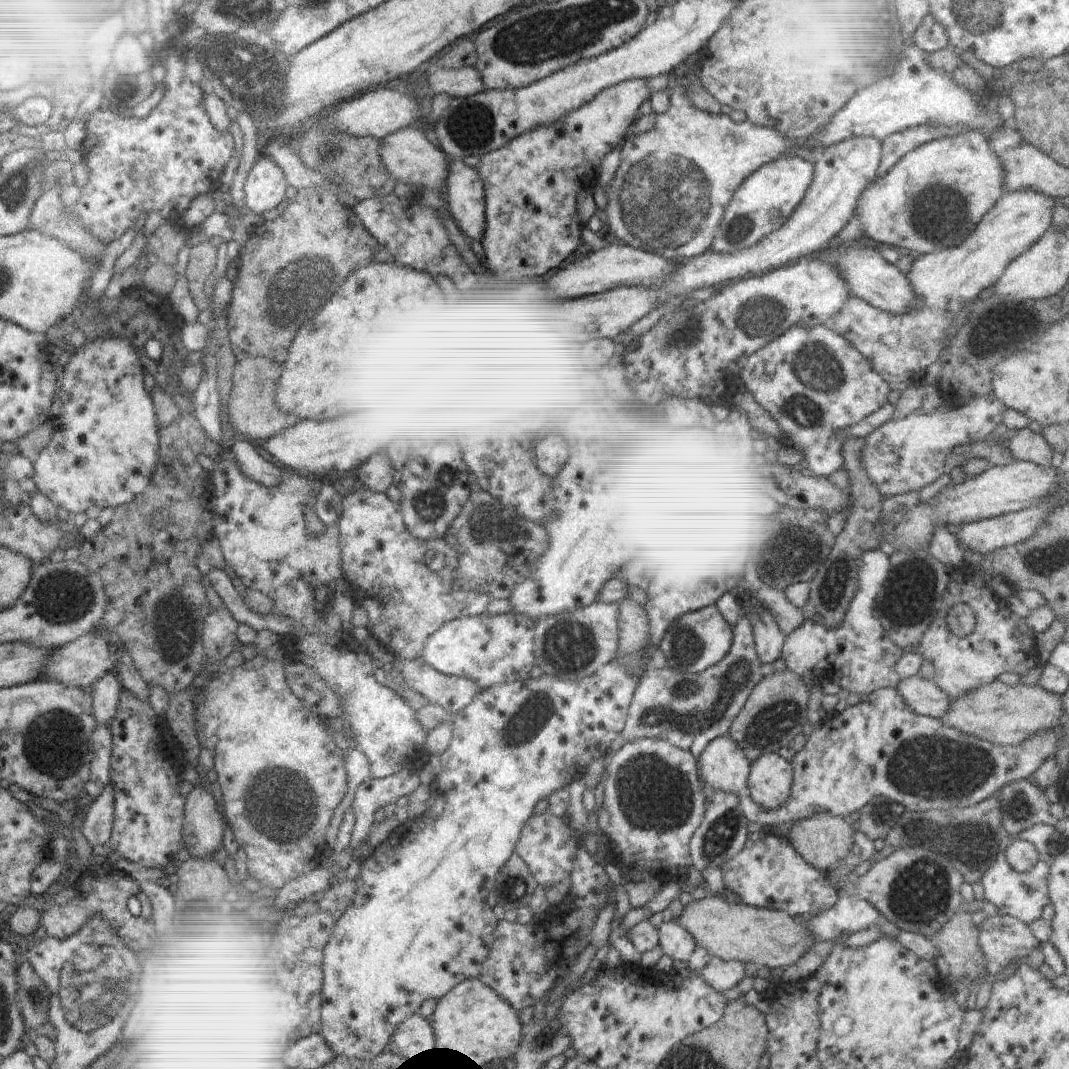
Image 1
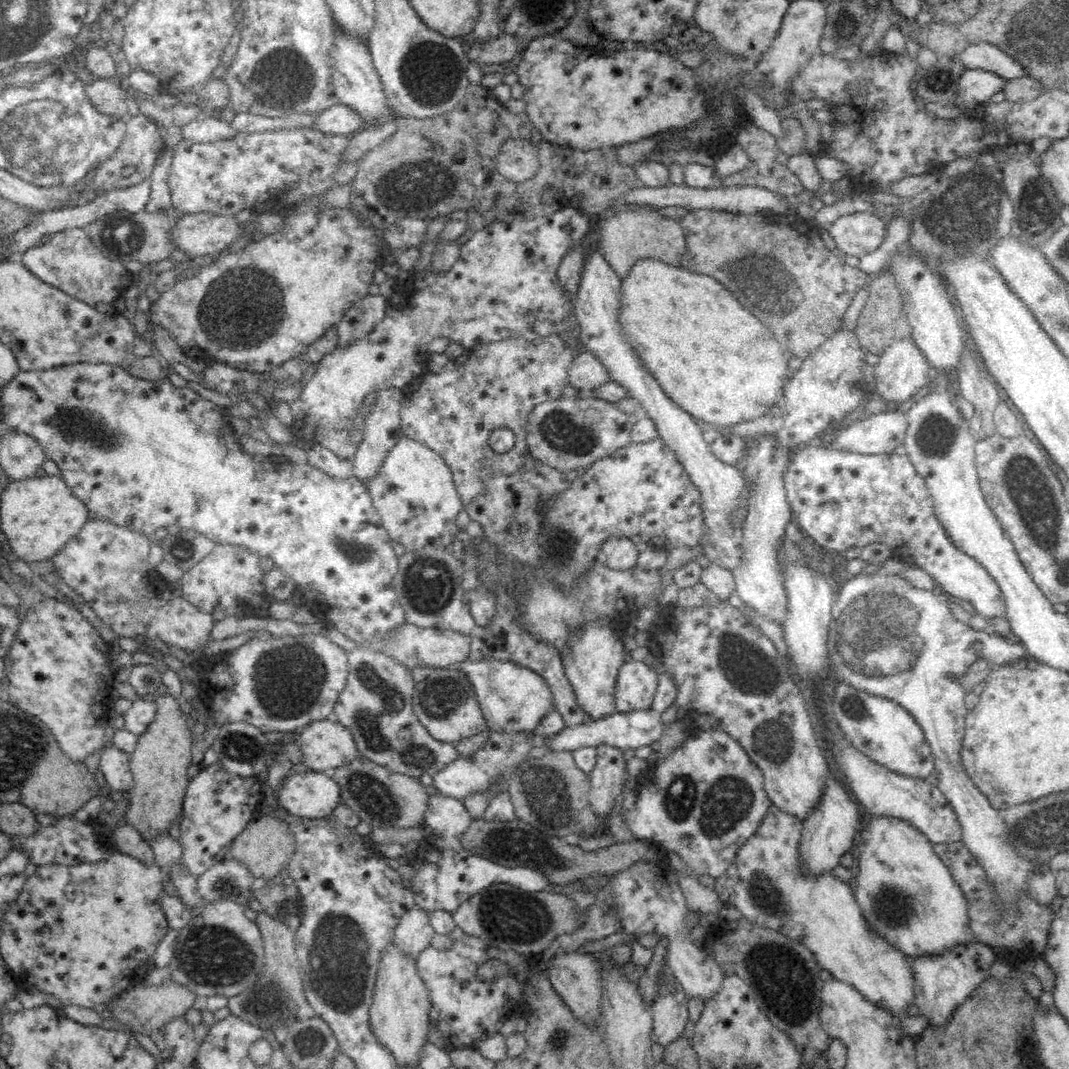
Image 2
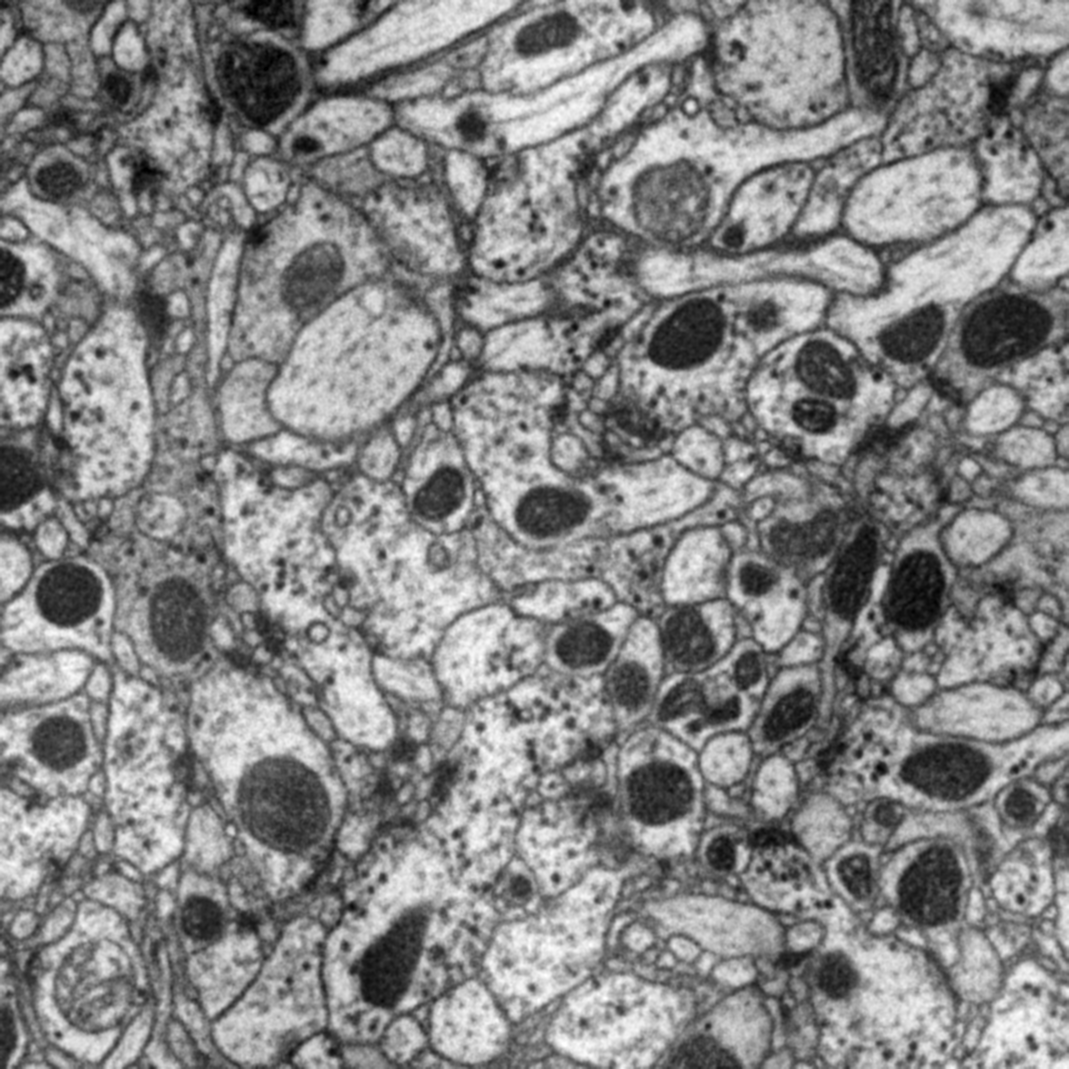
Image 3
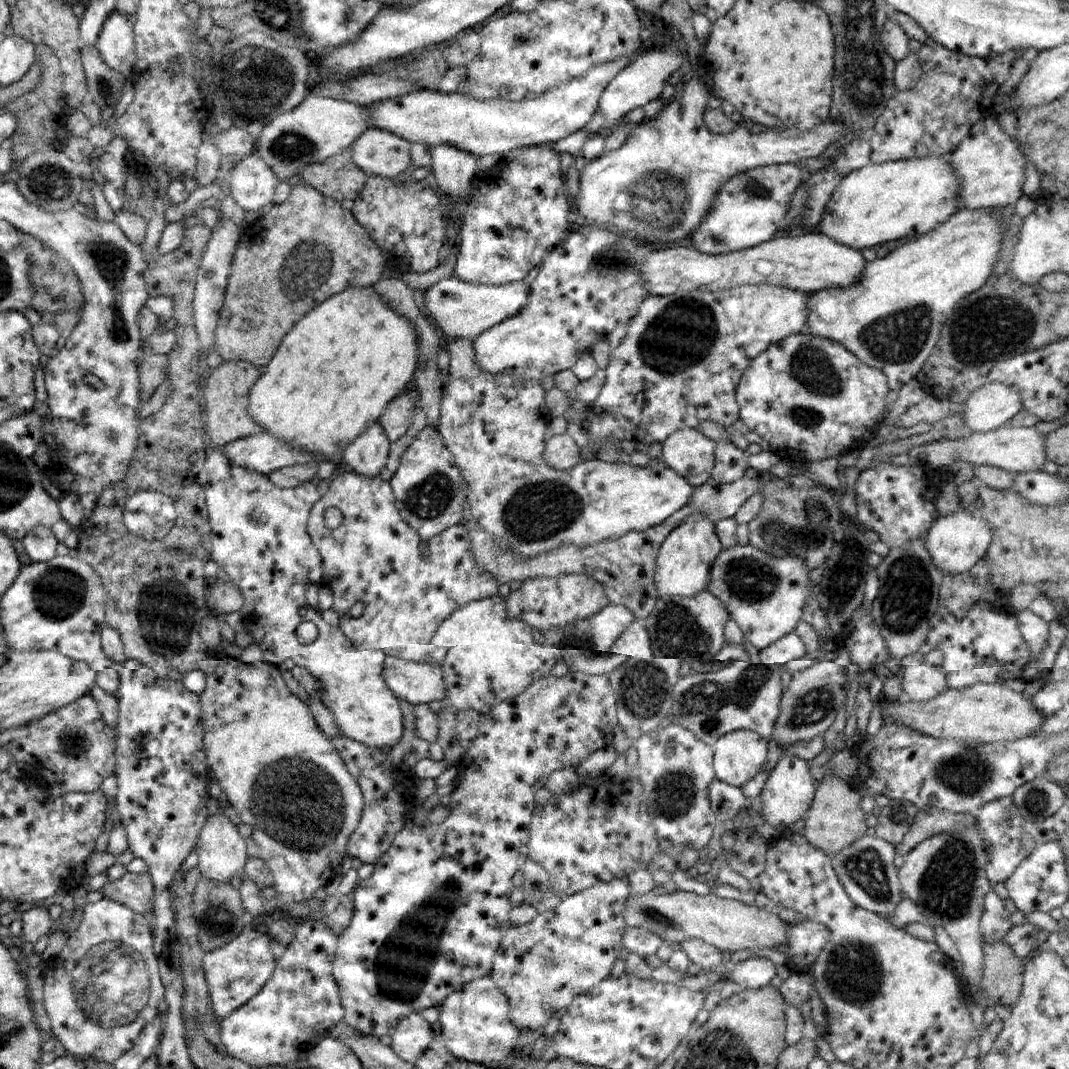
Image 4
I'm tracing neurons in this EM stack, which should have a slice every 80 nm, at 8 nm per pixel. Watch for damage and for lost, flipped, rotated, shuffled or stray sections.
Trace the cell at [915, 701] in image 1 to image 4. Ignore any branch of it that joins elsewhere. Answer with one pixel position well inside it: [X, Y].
[920, 683]

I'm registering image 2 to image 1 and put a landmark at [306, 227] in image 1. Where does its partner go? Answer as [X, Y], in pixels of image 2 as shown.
[819, 278]

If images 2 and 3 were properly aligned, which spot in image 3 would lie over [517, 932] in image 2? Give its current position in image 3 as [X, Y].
[929, 589]

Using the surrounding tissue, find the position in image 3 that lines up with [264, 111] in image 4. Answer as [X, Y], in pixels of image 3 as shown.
[277, 111]

